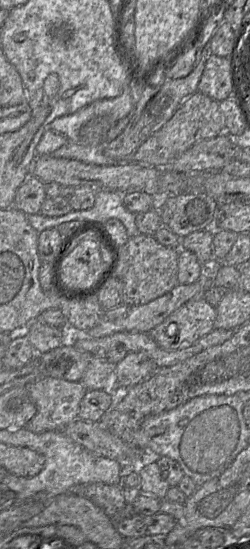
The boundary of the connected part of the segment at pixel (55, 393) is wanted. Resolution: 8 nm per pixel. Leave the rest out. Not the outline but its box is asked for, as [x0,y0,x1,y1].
[24,377,88,433]

